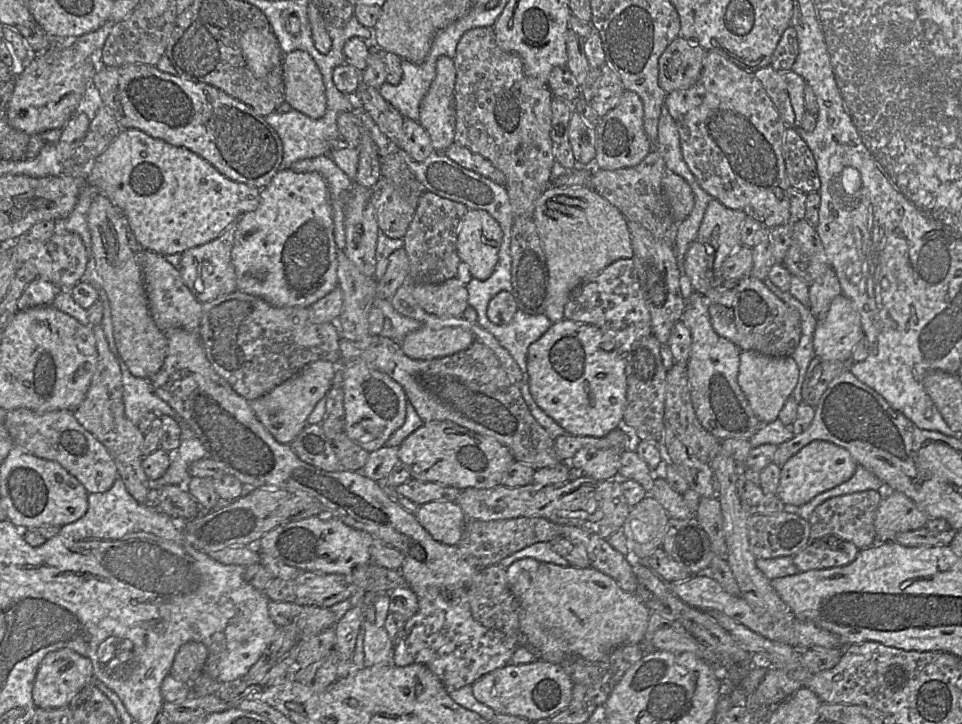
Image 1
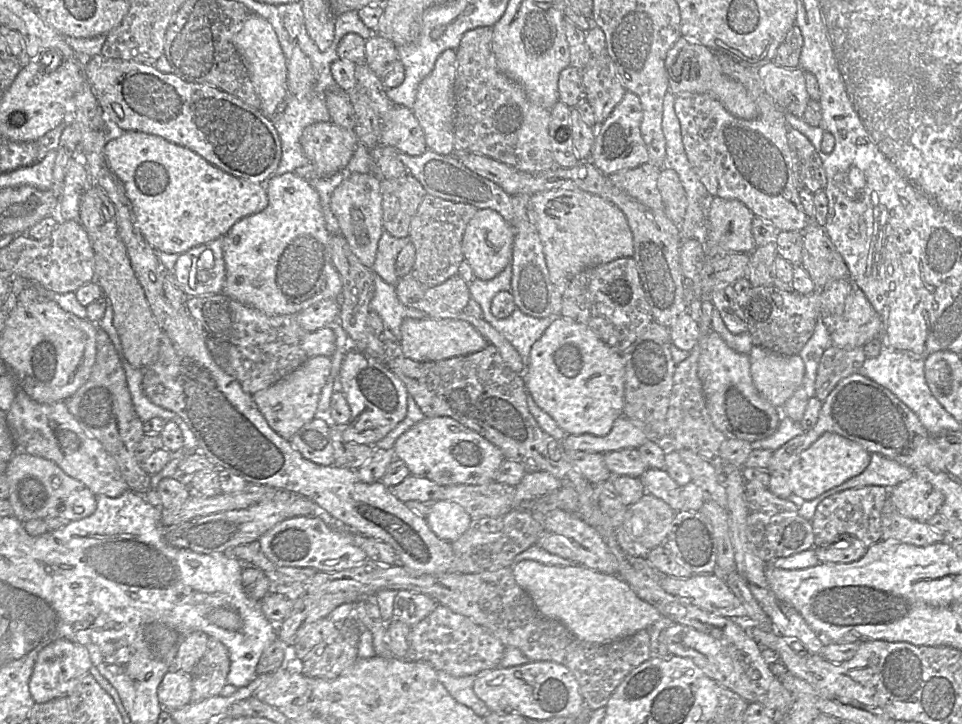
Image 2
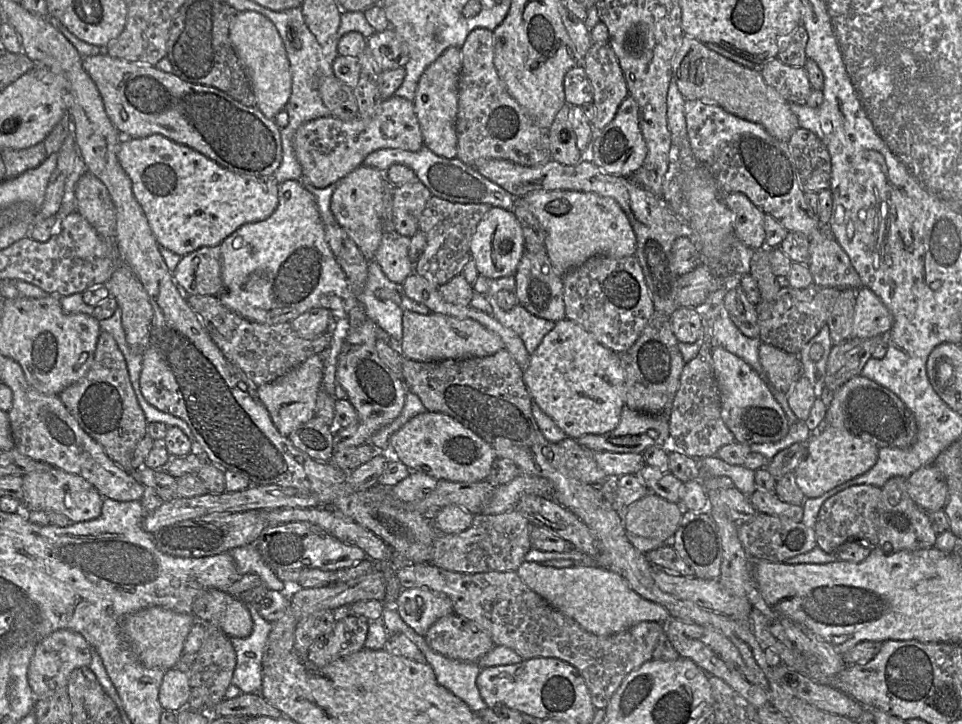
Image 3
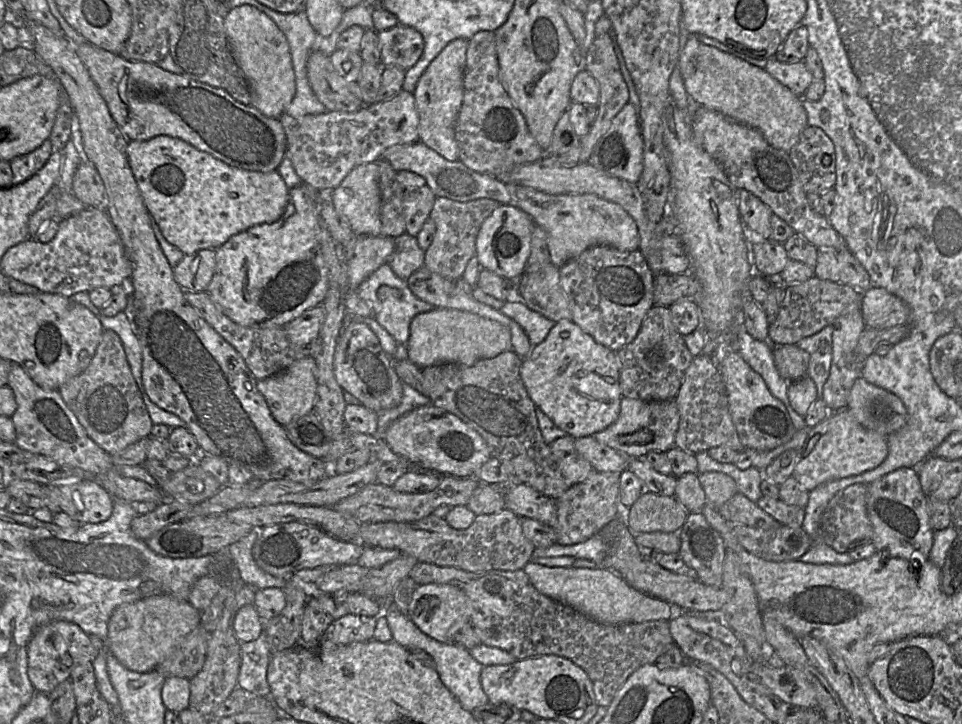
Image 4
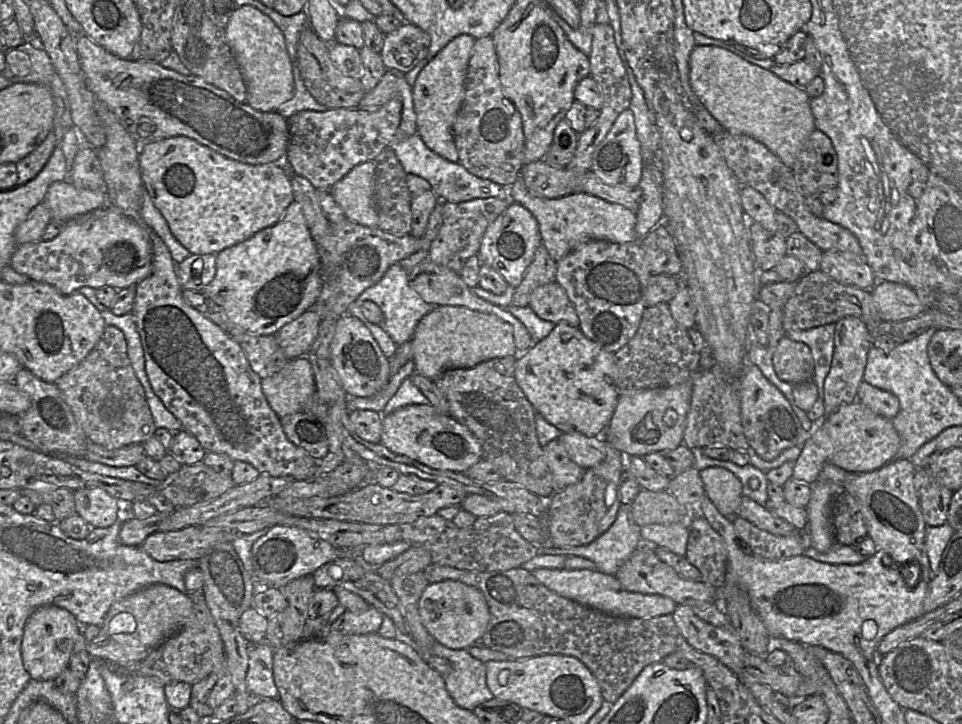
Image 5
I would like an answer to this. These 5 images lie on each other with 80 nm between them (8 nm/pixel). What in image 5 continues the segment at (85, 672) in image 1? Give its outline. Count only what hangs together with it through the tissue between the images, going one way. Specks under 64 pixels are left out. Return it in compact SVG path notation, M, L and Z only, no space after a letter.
M54 605L38 607L27 619L21 643L23 665L36 681L54 681L69 666L73 651L87 646L83 628L73 614Z

